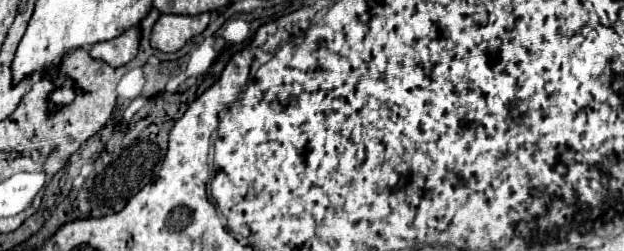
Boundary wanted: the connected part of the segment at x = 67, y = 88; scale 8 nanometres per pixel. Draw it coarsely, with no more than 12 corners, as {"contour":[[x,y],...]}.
{"contour":[[63,77],[47,95],[49,111],[57,113],[75,99],[75,81]]}

